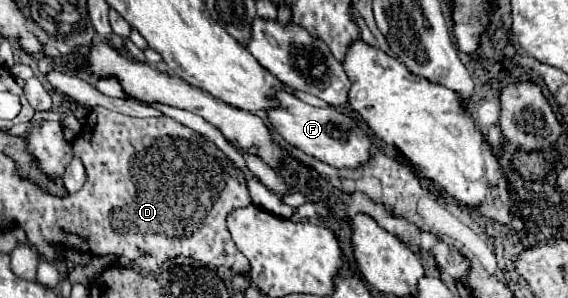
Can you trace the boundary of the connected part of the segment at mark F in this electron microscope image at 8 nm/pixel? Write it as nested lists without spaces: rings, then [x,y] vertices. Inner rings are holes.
[[[285,89],[277,91],[277,99],[281,101],[281,109],[269,109],[267,115],[269,115],[275,131],[289,145],[293,145],[293,147],[305,151],[307,155],[311,155],[331,167],[337,167],[337,169],[357,169],[359,165],[367,163],[369,157],[373,155],[373,151],[371,151],[373,143],[369,141],[369,137],[361,129],[351,129],[349,127],[351,117],[343,115],[341,111],[337,111],[333,107],[321,109],[321,107],[307,105]]]

